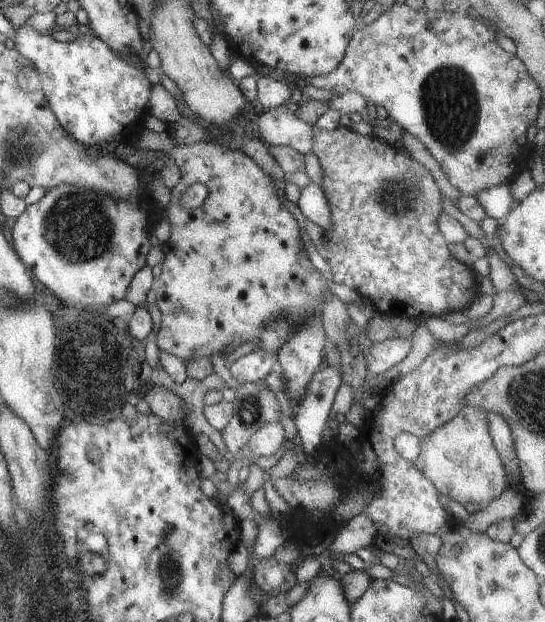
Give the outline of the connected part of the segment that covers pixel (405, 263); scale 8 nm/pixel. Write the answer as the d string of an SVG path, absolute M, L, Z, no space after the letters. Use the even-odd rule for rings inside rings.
M340 125L332 130L312 126L312 152L320 159L323 168L321 187L328 199L334 225L334 230L327 230L324 235L333 282L358 291L375 306L377 313L399 318L424 321L431 316L439 317L443 311L463 311L468 307L478 294L477 273L453 257L448 241L439 231L442 193L431 171L410 153L374 135L361 135Z

